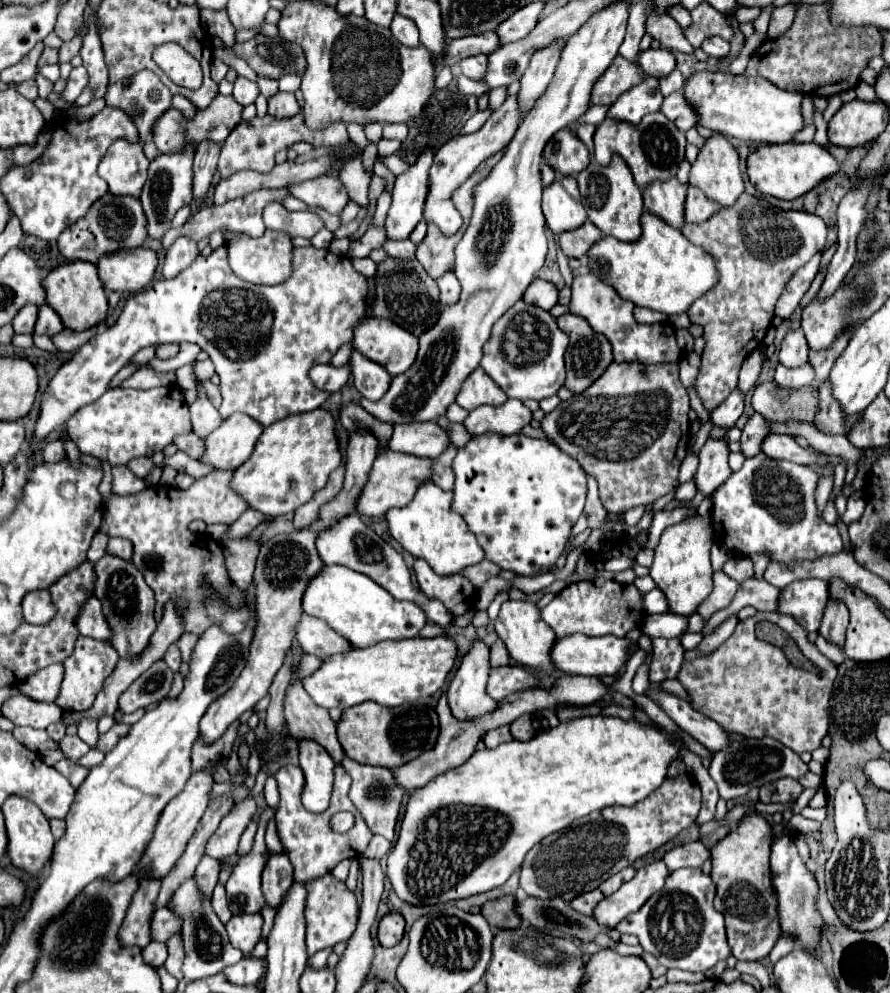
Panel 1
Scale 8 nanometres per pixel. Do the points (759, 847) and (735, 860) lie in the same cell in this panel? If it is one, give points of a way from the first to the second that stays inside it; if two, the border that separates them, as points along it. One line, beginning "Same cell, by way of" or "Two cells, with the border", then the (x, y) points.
Same cell, by way of (760, 849)

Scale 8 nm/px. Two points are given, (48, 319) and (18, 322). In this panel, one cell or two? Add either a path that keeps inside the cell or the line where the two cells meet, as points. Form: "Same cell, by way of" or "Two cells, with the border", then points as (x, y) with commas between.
Two cells, with the border (33, 335), (34, 326), (37, 322), (37, 313), (39, 307)

